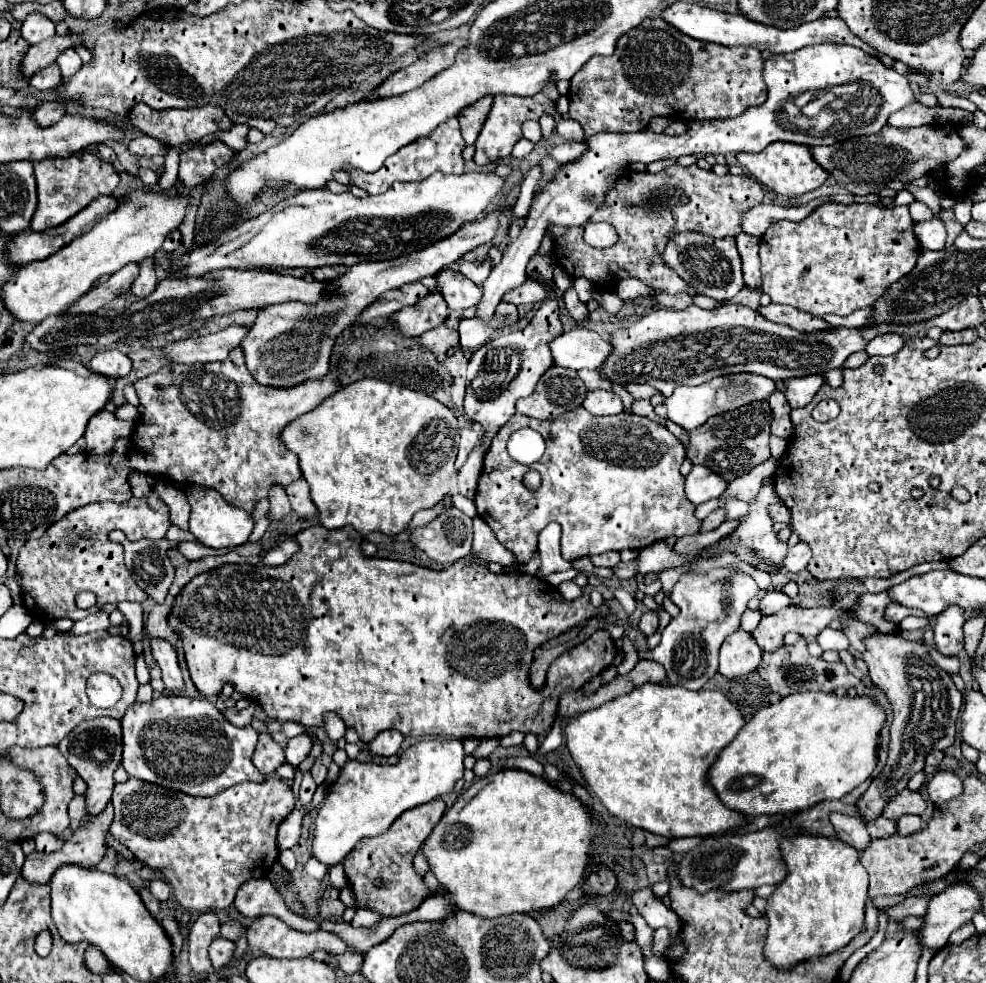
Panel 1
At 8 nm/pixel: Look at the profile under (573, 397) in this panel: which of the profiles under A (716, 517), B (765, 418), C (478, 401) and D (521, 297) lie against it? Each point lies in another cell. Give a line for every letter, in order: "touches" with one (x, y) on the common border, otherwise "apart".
A: apart
B: apart
C: touches (534, 389)
D: apart

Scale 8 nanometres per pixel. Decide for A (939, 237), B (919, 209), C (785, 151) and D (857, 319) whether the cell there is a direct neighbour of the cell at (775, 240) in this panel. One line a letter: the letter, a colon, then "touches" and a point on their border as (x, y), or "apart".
A: touches (916, 236)
B: touches (910, 214)
C: apart
D: touches (848, 314)

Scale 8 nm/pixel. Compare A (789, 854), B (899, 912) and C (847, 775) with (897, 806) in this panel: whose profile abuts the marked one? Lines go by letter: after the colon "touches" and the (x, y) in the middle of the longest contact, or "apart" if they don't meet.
A: apart
B: apart
C: apart

